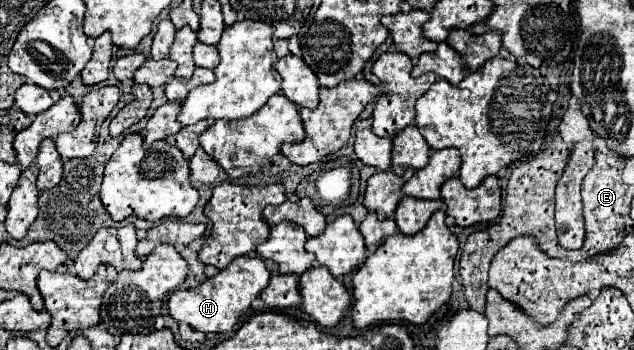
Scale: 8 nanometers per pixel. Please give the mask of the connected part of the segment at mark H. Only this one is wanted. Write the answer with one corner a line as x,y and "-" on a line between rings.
237,257
229,263
227,269
203,281
197,289
189,291
177,289
175,293
171,293
167,301
169,315
175,321
187,323
203,333
227,333
237,325
241,313
267,287
267,283
269,283
269,271
261,257

